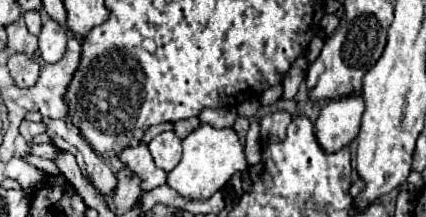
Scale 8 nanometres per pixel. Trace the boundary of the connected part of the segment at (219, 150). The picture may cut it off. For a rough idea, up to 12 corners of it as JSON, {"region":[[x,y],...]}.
{"region":[[209,124],[183,140],[167,174],[187,200],[207,200],[245,170],[233,128]]}

